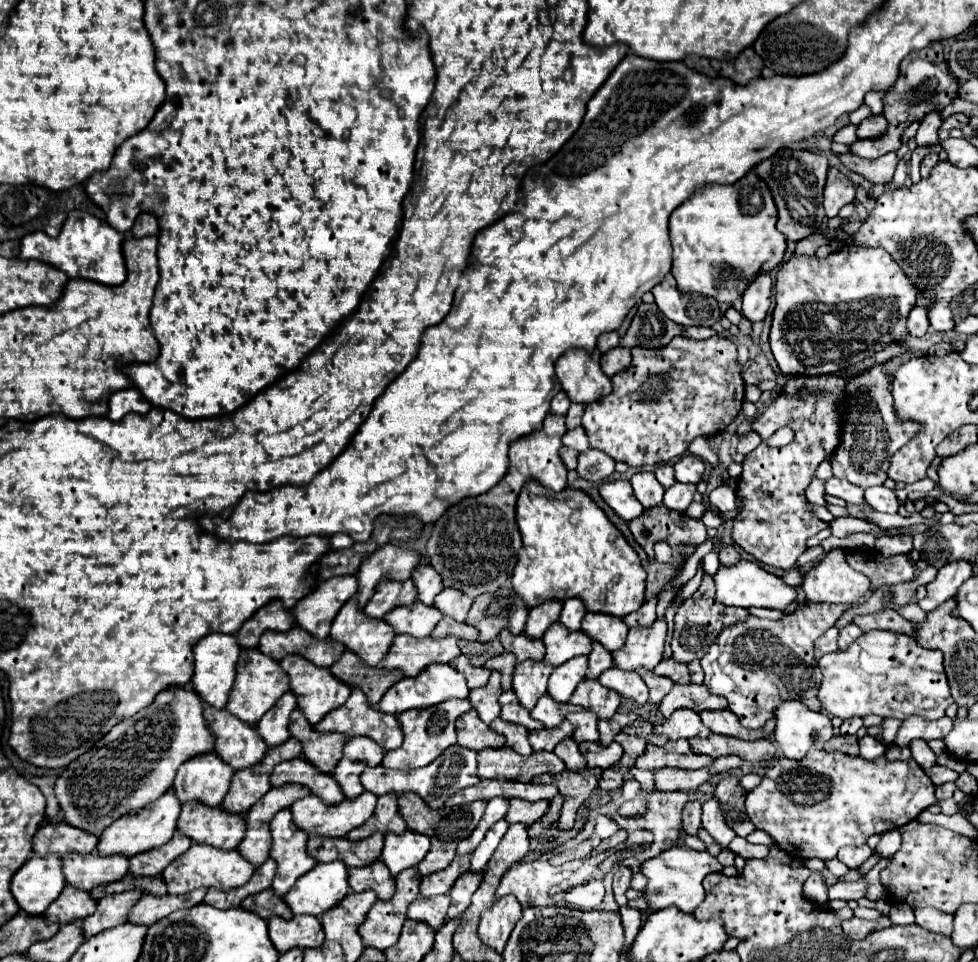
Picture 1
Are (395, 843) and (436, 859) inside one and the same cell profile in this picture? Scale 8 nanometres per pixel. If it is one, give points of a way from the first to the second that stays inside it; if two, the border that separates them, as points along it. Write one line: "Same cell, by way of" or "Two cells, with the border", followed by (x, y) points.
Two cells, with the border (417, 867), (417, 865), (428, 855), (428, 852), (431, 848), (431, 839)

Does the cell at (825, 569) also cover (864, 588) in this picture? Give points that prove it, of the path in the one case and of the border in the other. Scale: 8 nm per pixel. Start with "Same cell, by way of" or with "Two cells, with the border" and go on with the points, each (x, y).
Same cell, by way of (844, 584)

